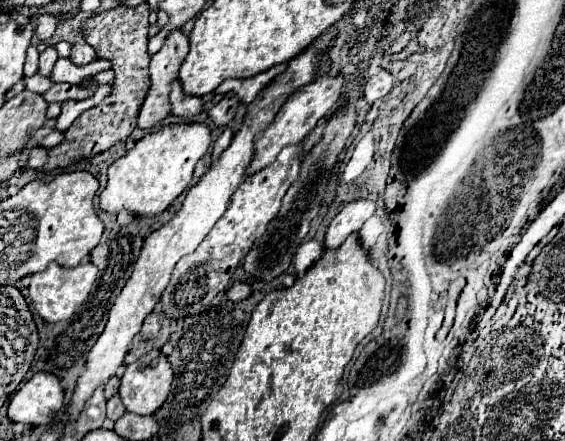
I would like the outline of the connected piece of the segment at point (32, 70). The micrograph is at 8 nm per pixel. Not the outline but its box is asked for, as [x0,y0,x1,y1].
[24,46,38,76]

